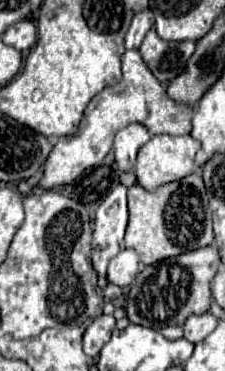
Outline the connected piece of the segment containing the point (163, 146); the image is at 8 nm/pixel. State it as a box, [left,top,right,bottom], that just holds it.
[135,134,199,190]

